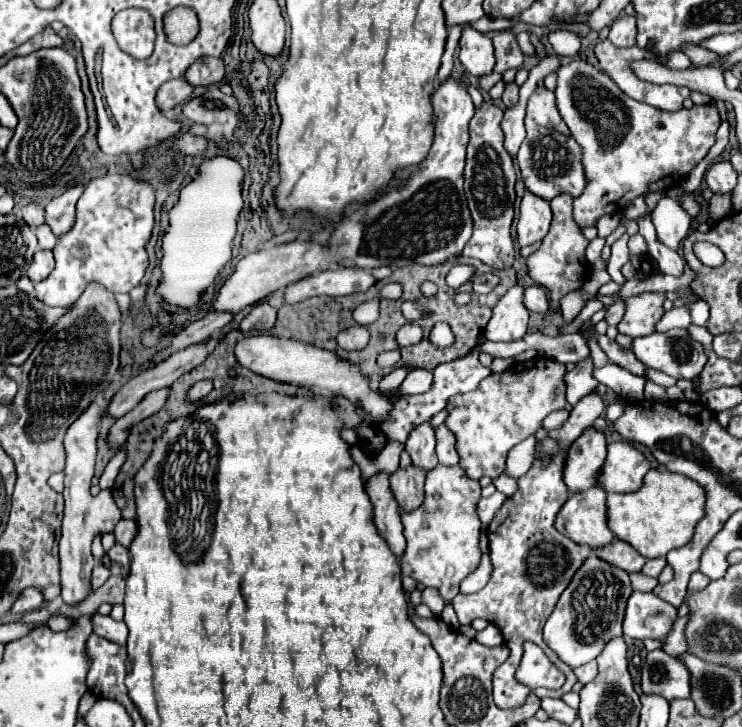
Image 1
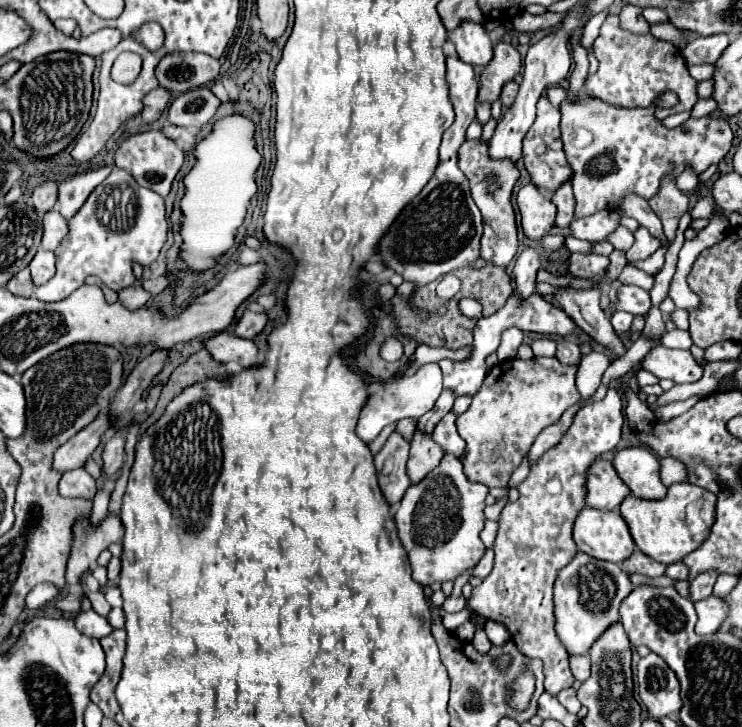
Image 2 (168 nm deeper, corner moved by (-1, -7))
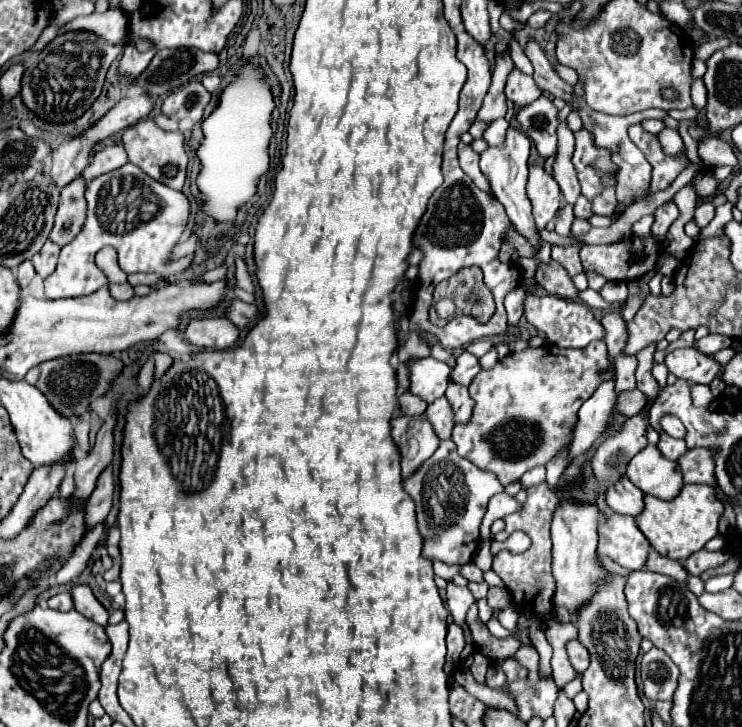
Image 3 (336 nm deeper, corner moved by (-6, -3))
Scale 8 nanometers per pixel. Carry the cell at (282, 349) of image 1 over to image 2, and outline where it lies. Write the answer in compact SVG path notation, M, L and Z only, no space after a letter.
M222 332L222 334L216 334L214 338L206 340L204 346L210 350L212 358L222 364L238 362L242 368L262 366L262 360L258 358L258 346L252 340Z

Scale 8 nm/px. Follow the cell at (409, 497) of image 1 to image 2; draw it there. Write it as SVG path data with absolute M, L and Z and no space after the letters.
M414 432L408 456L408 478L412 478L412 484L422 482L424 476L428 476L440 464L442 456L440 446L430 436Z

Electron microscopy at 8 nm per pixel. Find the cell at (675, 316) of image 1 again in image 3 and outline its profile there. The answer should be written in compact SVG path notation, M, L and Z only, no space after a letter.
M603 382L597 392L581 406L579 422L573 434L573 442L569 446L569 462L591 448L591 444L603 434L607 420L613 416L615 406L615 382Z

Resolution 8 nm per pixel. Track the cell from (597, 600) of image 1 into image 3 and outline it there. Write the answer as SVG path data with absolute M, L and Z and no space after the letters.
M559 500L557 510L553 512L551 522L551 540L553 540L553 578L557 582L557 590L553 596L553 602L557 606L569 608L569 612L575 612L585 604L593 590L595 582L605 576L605 570L595 562L597 554L597 520L599 520L599 508L589 502Z

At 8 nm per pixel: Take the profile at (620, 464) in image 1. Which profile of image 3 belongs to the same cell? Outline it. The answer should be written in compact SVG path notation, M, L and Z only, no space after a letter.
M651 444L629 462L627 478L645 494L657 496L661 500L671 500L685 484L679 464L667 460Z

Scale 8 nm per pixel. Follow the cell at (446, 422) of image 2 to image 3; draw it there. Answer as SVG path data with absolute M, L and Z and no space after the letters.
M449 376L449 386L447 386L445 396L449 396L449 400L451 400L451 406L455 412L455 422L457 424L467 422L471 416L471 410L473 410L473 400L467 392L467 386L457 386L457 382L453 382Z

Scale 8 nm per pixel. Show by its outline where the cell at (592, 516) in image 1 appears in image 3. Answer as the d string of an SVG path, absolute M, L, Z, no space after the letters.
M611 514L607 520L599 516L597 552L609 556L619 566L635 572L643 570L649 554L649 542L637 528L633 516Z

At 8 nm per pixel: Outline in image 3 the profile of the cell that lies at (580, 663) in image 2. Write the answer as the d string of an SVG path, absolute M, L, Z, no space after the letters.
M579 640L567 642L567 654L569 654L571 666L573 666L579 674L589 666L589 652L585 650L585 646L583 646Z

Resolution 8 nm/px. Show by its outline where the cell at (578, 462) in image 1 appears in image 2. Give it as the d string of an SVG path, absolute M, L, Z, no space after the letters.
M598 458L588 468L586 504L600 510L616 510L630 494L628 486L618 478L612 462Z

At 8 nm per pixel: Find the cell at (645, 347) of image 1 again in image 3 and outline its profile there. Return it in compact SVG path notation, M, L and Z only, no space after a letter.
M697 348L673 350L667 354L665 364L671 374L693 384L711 384L721 370L721 364L713 356L707 356Z

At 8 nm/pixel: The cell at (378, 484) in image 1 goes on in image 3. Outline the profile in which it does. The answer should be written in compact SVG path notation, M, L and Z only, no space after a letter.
M425 414L421 416L397 416L391 422L393 440L401 450L401 470L403 478L413 474L423 460L433 456L439 446L439 438L433 430L433 424Z

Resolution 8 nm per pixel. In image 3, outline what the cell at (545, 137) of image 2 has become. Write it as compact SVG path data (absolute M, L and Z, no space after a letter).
M539 96L529 106L517 110L519 128L535 142L537 152L549 158L557 150L557 108L545 96Z

